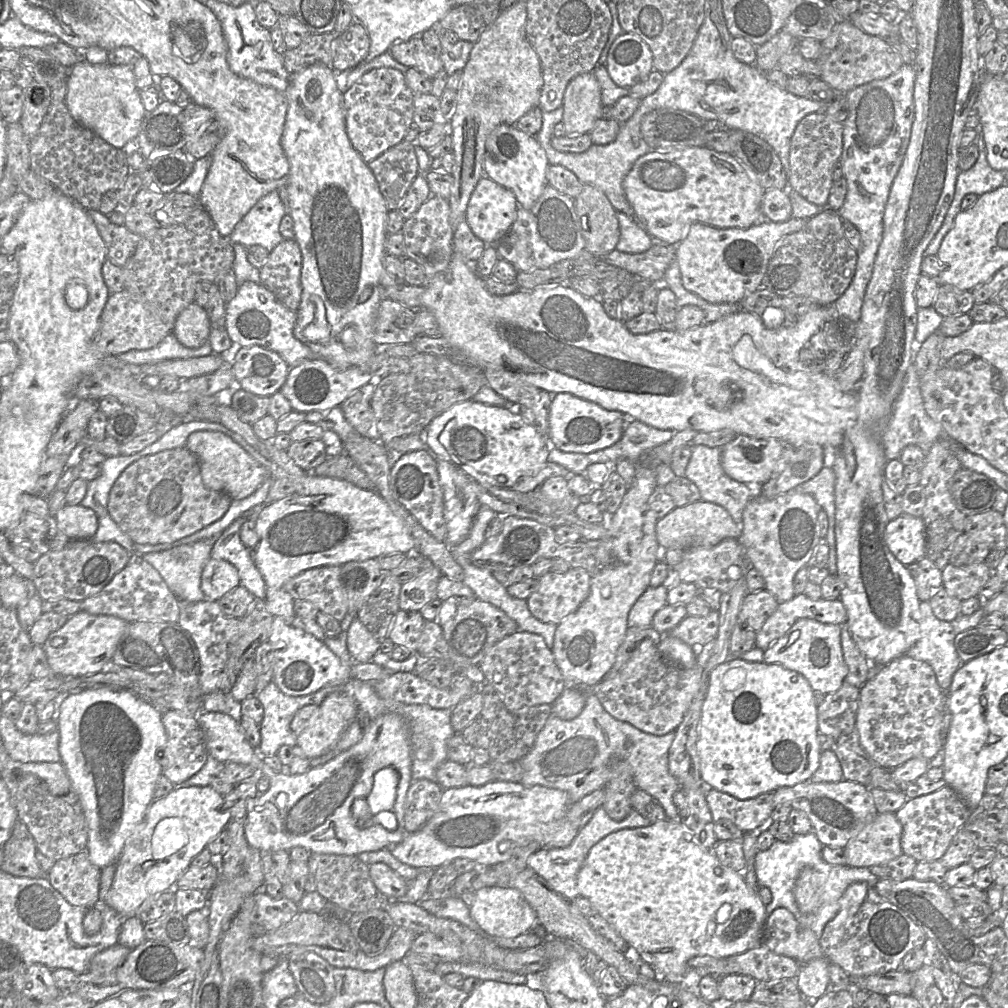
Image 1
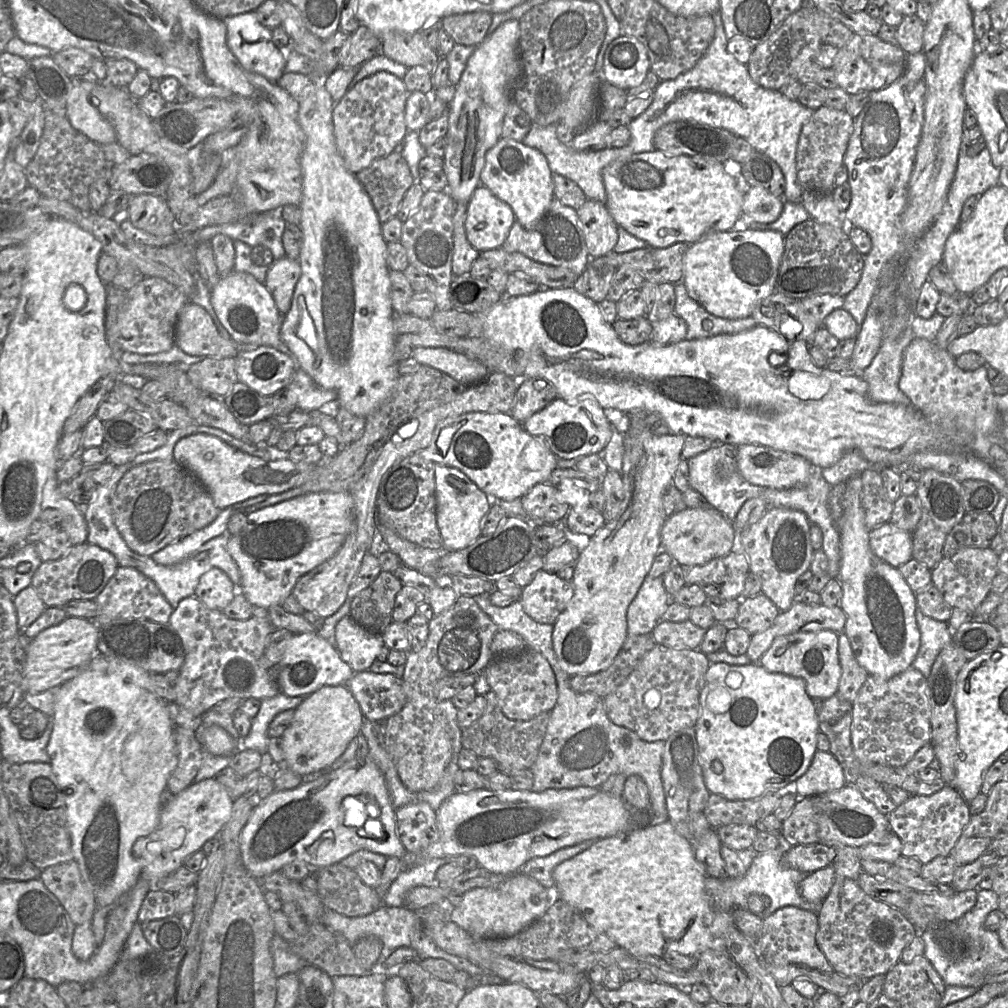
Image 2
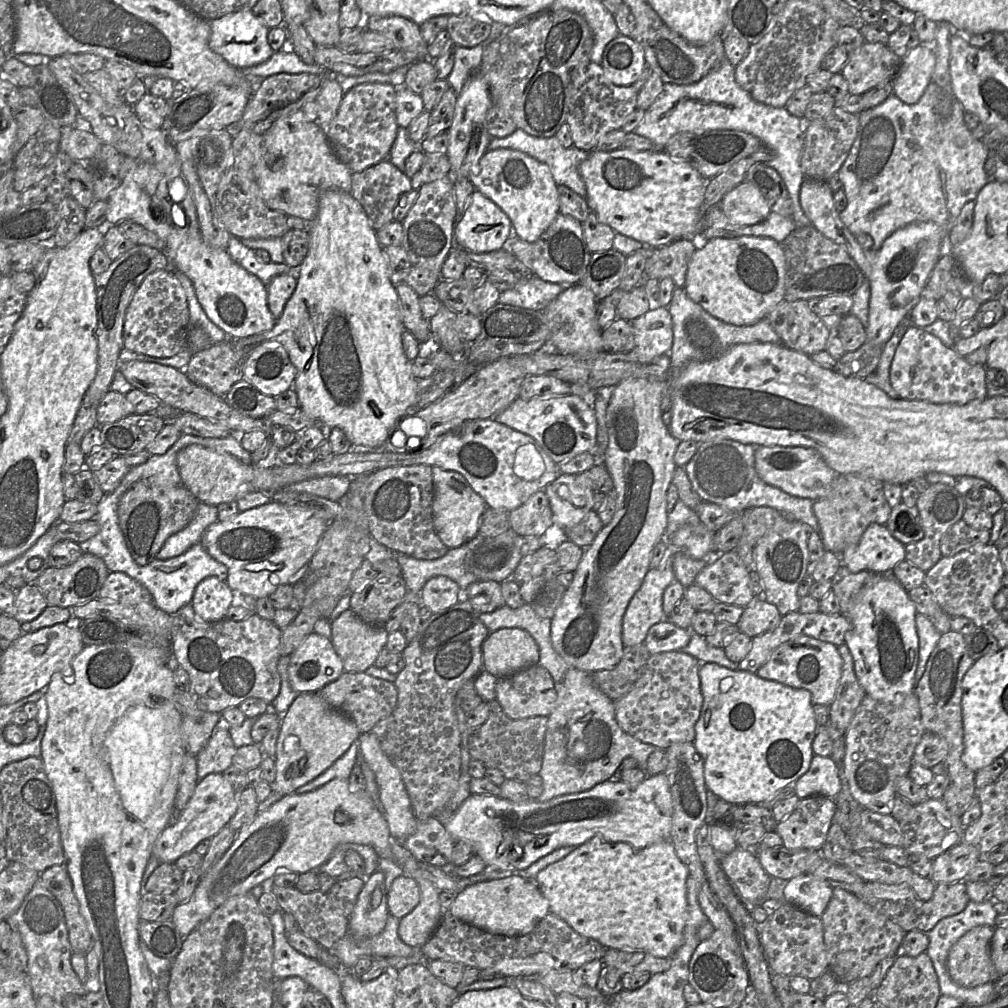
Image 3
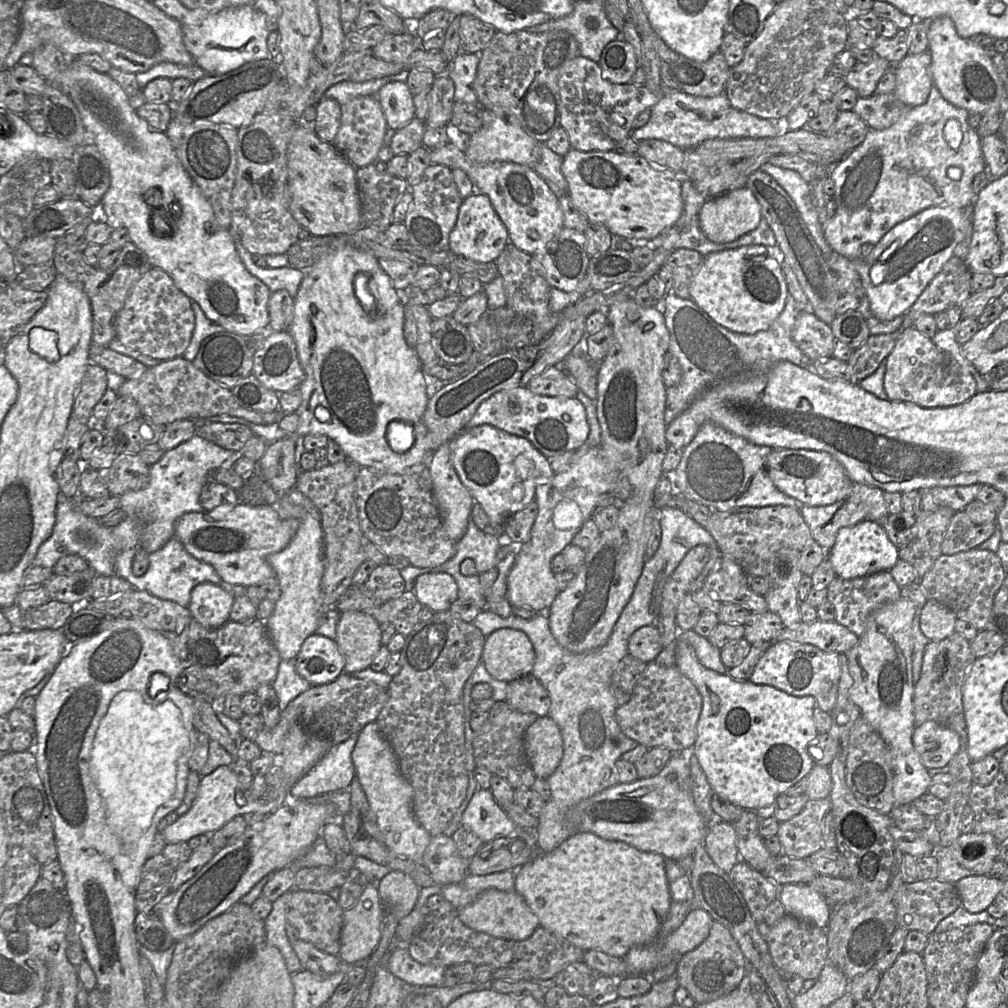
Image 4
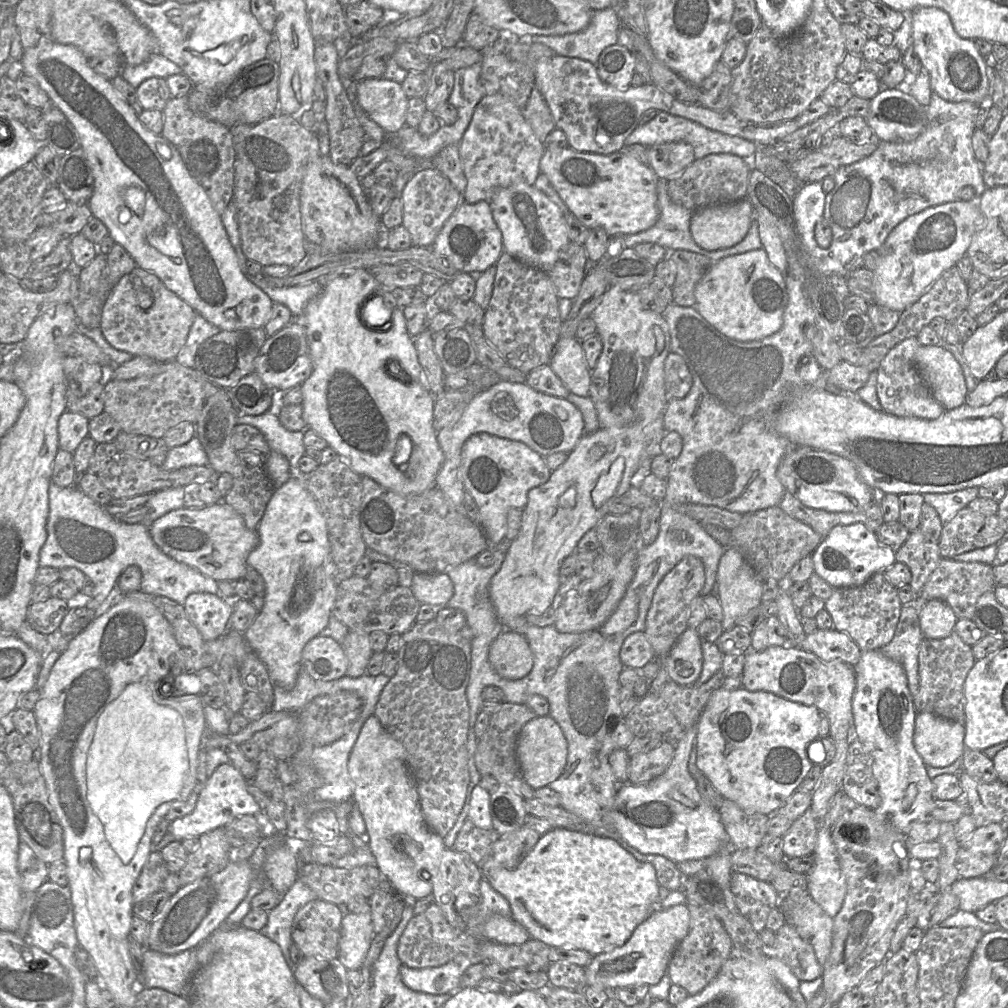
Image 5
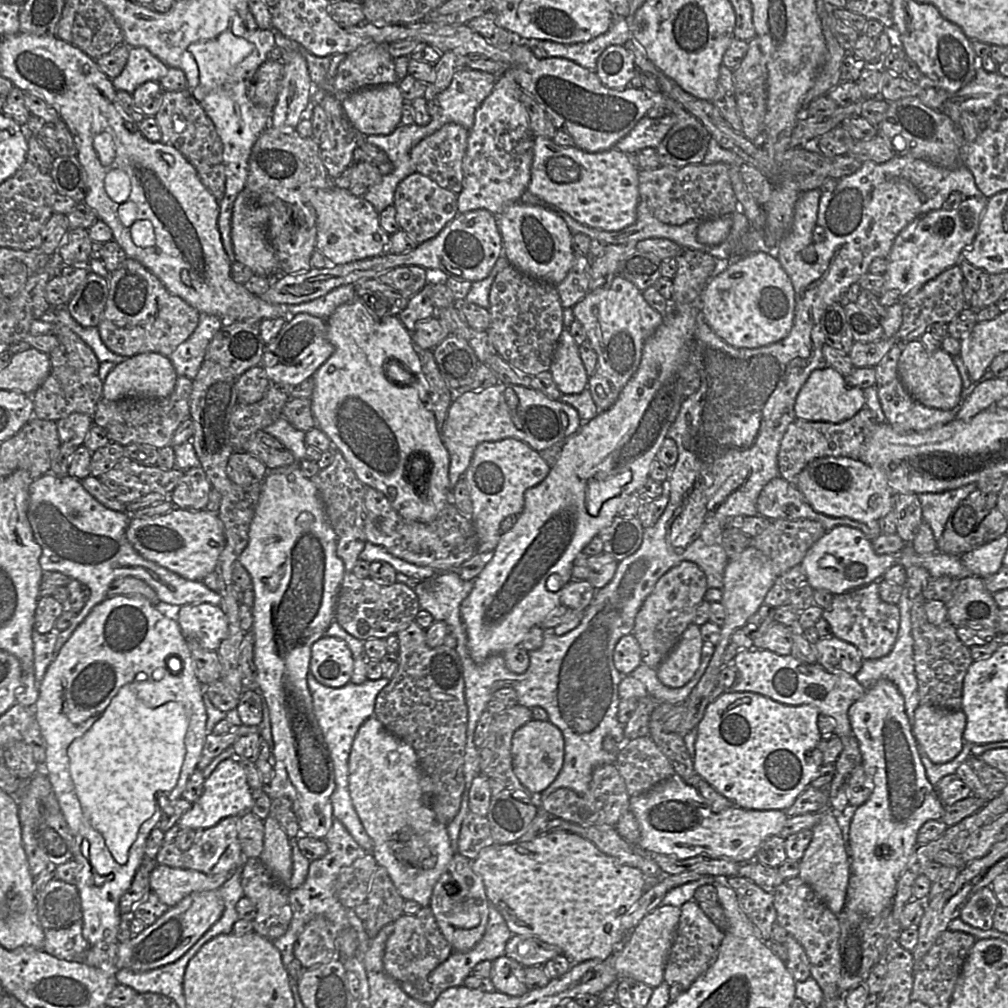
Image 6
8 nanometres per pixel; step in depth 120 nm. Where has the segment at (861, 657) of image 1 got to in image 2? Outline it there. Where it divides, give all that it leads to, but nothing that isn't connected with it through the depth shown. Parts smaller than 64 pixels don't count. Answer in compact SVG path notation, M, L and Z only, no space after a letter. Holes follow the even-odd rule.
M844 631L839 634L838 655L841 677L837 694L853 703L869 674L855 658L849 639Z

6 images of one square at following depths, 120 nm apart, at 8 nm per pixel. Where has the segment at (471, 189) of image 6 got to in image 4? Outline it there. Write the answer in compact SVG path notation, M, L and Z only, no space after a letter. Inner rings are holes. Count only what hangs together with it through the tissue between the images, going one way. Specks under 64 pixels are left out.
M483 109L482 127L467 138L465 155L474 163L513 162L533 169L538 161L537 143L518 124L512 124L494 112Z

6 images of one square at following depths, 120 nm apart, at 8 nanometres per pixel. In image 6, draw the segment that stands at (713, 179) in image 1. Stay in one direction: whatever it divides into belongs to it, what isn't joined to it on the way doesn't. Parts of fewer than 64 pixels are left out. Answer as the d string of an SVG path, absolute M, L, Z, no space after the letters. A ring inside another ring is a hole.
M537 136L527 191L557 206L582 225L616 232L637 220L639 170L632 156L616 148L588 153L575 146L561 147L551 139Z

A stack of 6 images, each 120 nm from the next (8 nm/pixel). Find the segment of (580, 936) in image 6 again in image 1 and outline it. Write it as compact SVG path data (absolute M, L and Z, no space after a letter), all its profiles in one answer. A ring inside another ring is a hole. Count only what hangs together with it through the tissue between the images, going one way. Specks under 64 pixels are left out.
M666 819L646 827L622 829L609 834L589 851L578 872L577 887L580 896L591 902L599 914L627 942L630 949L634 951L633 953L638 954L641 959L655 968L659 977L667 983L681 983L693 987L697 978L689 971L688 961L695 956L727 958L762 945L762 931L767 914L766 906L762 903L758 893L748 889L742 873L724 866L712 851L702 848L694 839L691 831L679 820Z

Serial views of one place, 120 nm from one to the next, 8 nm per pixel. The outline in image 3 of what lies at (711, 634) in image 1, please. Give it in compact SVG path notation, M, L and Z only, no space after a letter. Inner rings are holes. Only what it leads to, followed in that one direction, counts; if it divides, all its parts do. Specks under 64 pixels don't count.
M667 619L650 627L644 644L650 654L681 651L691 639L692 631L683 629Z

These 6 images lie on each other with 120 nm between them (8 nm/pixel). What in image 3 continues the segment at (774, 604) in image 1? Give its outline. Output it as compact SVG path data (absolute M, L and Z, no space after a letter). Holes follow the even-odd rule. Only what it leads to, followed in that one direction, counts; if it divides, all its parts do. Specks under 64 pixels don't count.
M757 597L744 608L737 626L739 631L754 638L776 628L781 618L782 615L774 604L763 597Z

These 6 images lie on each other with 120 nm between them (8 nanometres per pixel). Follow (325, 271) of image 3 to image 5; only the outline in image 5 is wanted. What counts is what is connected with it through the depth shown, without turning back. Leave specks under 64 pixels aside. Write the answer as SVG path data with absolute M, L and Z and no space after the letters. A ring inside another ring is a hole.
M357 269L349 274L342 274L330 279L321 293L308 302L302 317L294 317L297 321L301 321L305 327L309 355L313 365L311 375L301 384L303 394L303 419L306 423L306 427L312 429L320 437L325 439L328 445L333 448L337 454L342 457L360 476L368 476L379 485L402 496L419 495L428 489L437 487L436 477L444 462L444 453L440 448L437 440L437 431L434 428L434 398L433 394L430 393L430 387L424 370L419 363L417 350L414 345L414 338L408 333L403 308L396 305L393 308L391 320L381 328L371 328L362 320L362 306L370 297L376 295L376 293L381 289L381 285L371 275L369 270ZM390 361L396 361L399 364L400 369L403 371L405 376L410 379L410 382L401 381L387 373L386 368ZM402 435L408 435L411 438L412 453L408 462L406 464L402 464L402 468L400 468L394 464L393 458L397 441Z

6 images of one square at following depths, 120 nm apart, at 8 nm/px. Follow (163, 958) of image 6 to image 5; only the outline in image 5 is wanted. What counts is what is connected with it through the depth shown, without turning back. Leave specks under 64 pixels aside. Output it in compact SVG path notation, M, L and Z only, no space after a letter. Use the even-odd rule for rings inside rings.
M248 860L229 861L218 871L182 886L150 923L147 948L168 955L196 948L224 925L227 917L247 895L254 877Z

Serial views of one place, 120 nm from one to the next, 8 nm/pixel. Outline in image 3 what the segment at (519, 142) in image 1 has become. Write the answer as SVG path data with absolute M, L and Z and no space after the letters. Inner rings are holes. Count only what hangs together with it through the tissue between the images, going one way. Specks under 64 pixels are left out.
M488 150L469 180L508 215L516 235L524 241L537 241L560 213L557 184L549 167L523 152Z

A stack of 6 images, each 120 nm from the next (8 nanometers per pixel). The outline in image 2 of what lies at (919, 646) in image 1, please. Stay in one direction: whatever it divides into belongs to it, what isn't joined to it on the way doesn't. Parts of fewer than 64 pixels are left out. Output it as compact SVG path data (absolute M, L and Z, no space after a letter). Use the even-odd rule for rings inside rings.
M918 607L915 616L920 631L920 648L912 667L927 679L939 653L949 643L954 642L954 632L948 623L926 616Z

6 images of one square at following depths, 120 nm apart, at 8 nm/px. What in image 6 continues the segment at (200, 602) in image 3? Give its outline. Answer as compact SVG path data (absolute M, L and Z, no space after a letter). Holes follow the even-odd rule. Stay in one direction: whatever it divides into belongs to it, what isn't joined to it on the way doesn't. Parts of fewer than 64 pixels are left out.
M183 605L179 608L177 622L188 644L189 641L196 641L206 650L217 651L227 637L228 617L218 605Z

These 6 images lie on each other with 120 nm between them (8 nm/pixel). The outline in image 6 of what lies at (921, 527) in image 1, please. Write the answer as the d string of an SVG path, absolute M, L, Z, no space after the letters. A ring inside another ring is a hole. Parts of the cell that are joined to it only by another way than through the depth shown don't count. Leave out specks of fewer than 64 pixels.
M843 525L827 531L814 543L800 564L806 573L806 582L814 590L824 589L836 595L879 581L896 564L896 555L876 554L872 542L861 530Z

